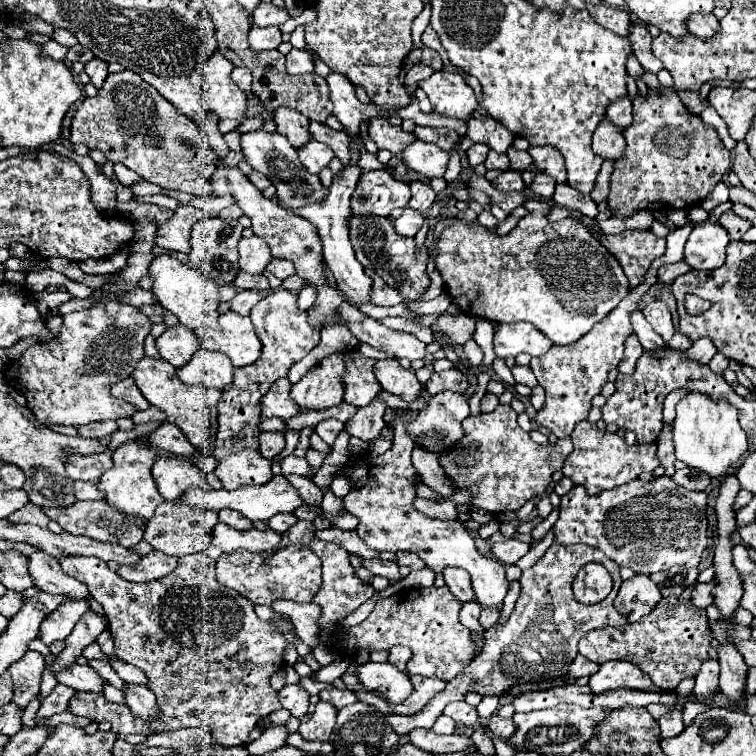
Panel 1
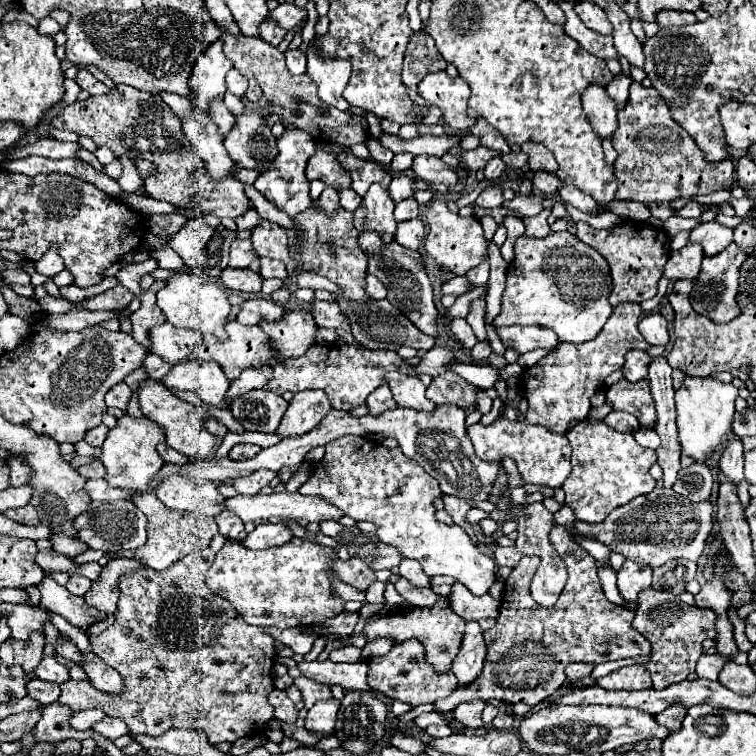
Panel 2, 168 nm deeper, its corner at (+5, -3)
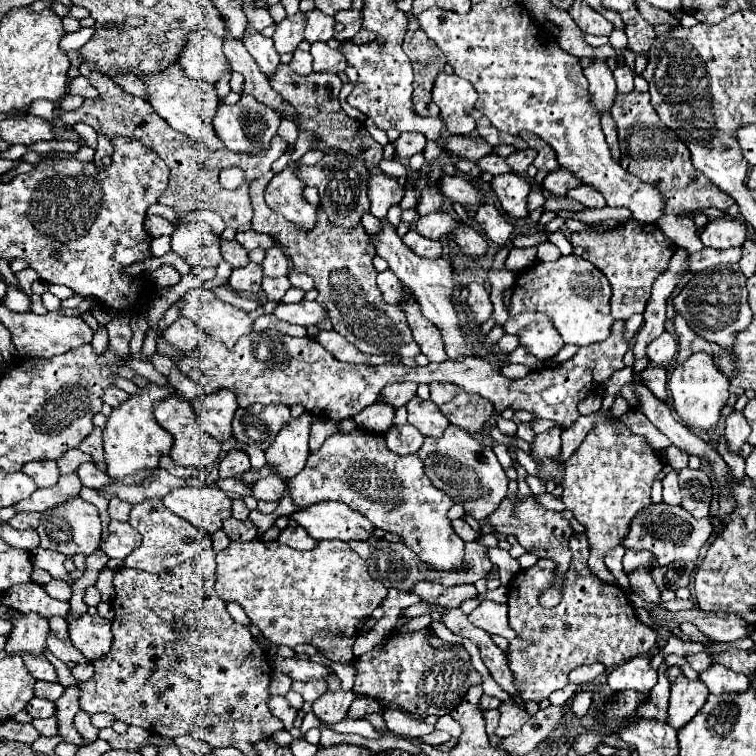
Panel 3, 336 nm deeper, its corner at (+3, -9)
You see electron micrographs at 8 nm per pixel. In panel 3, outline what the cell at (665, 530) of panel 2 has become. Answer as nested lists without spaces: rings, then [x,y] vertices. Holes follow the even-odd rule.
[[[652,503],[648,509],[644,509],[644,513],[638,513],[636,521],[630,525],[628,537],[624,537],[620,545],[624,549],[646,549],[656,557],[658,565],[668,565],[672,561],[696,561],[710,533],[712,523],[708,517],[694,519],[686,509],[678,505],[672,507],[666,503]]]

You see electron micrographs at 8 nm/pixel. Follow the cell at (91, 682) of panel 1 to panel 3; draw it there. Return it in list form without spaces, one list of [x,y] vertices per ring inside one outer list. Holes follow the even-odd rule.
[[[28,653],[22,655],[24,659],[24,665],[26,669],[32,673],[34,679],[42,679],[42,681],[58,681],[58,675],[56,675],[56,669],[54,665],[42,655],[42,657],[32,657]]]

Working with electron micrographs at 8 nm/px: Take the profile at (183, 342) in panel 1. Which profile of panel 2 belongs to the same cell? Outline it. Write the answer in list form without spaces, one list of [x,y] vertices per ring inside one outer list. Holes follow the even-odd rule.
[[[166,321],[150,329],[150,341],[152,353],[160,355],[170,365],[176,365],[188,359],[192,349],[202,341],[202,335],[194,329],[180,329]]]

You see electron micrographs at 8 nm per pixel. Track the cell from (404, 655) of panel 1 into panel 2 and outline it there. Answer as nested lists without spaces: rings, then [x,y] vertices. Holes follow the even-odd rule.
[[[406,639],[402,643],[396,643],[386,655],[372,657],[368,661],[368,667],[370,667],[368,681],[382,681],[382,693],[386,697],[410,703],[412,707],[444,699],[446,695],[450,695],[456,689],[454,673],[452,671],[438,673],[426,661],[426,653],[422,649],[422,643],[418,643],[418,639]]]

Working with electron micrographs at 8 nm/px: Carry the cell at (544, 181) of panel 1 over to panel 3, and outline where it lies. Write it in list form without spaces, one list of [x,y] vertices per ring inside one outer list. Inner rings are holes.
[[[558,169],[558,171],[546,175],[542,189],[546,189],[548,193],[552,193],[556,197],[564,197],[570,189],[574,189],[578,185],[580,185],[580,181],[576,177],[572,177],[572,173],[568,173],[566,169]]]

